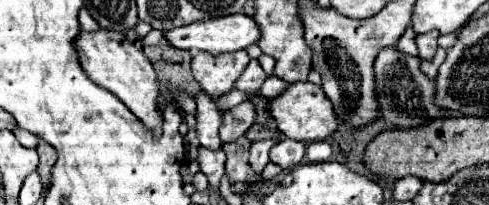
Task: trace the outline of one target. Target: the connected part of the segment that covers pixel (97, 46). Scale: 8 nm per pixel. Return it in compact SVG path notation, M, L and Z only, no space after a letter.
M95 30L95 32L79 32L79 36L73 42L73 48L79 56L81 68L95 82L97 86L113 92L119 100L127 104L131 112L139 120L143 120L155 136L161 132L161 112L157 106L157 74L149 62L149 58L133 46L121 32L109 32L109 30Z

